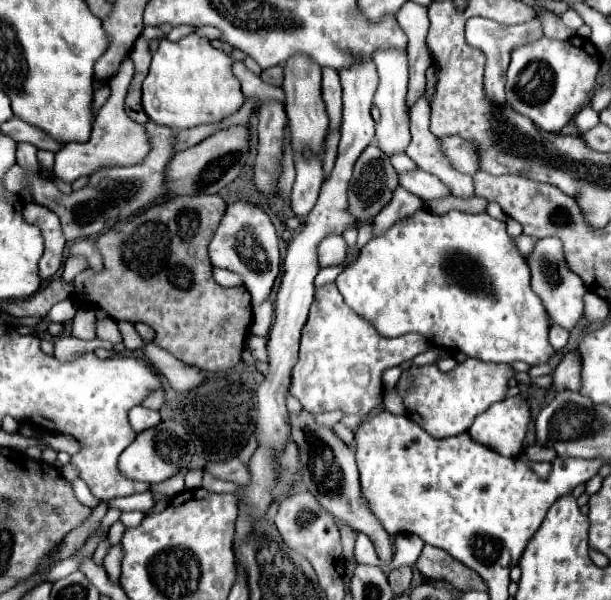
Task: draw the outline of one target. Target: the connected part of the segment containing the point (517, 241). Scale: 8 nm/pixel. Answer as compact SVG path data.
M524 233L518 235L518 237L514 237L514 247L516 247L516 251L518 251L524 259L530 257L532 249L536 247L536 243L538 243L536 237L530 237L530 235L524 235Z

